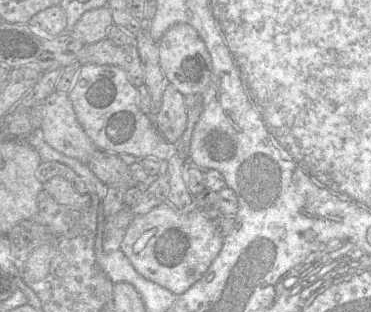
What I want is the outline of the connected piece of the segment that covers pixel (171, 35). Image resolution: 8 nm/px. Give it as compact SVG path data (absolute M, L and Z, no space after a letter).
M187 23L171 26L158 42L160 66L168 80L184 96L203 94L212 80L212 59L197 30Z

